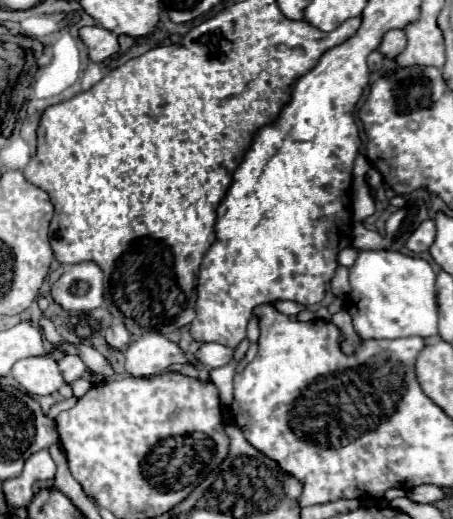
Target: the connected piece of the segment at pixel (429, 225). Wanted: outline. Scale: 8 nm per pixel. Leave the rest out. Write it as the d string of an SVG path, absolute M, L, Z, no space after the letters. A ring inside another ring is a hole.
M428 218L428 220L424 220L424 222L410 234L410 238L406 240L406 246L408 246L408 250L412 250L412 252L418 254L418 252L428 250L428 248L432 246L434 238L436 238L436 226L434 226L434 222Z

